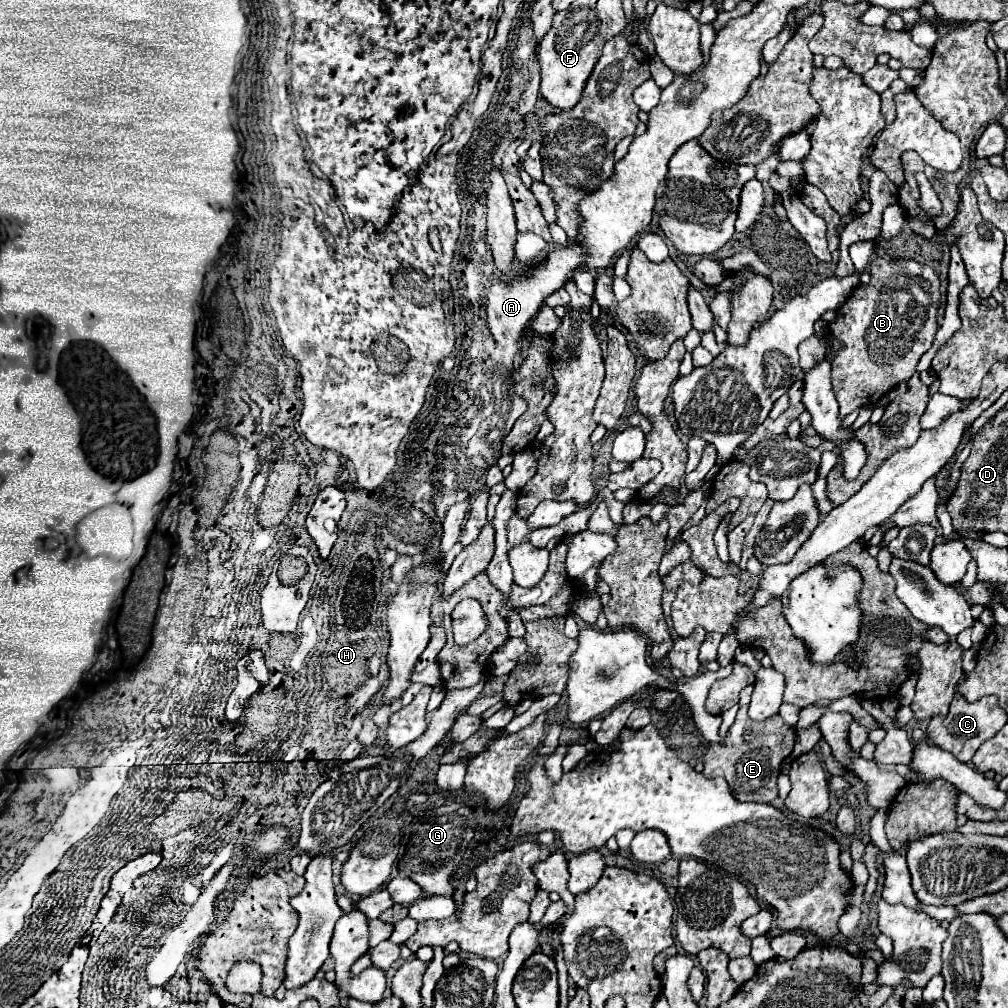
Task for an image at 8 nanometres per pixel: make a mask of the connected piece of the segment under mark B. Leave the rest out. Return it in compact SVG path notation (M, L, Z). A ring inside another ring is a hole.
M876 258L868 270L872 274L870 284L860 284L844 306L838 308L840 312L836 312L836 320L828 324L830 334L844 342L844 350L840 350L832 362L832 386L840 402L842 418L858 406L878 404L886 392L894 390L900 382L906 382L916 372L918 360L928 352L938 330L936 314L940 308L940 278L934 268L903 258Z

